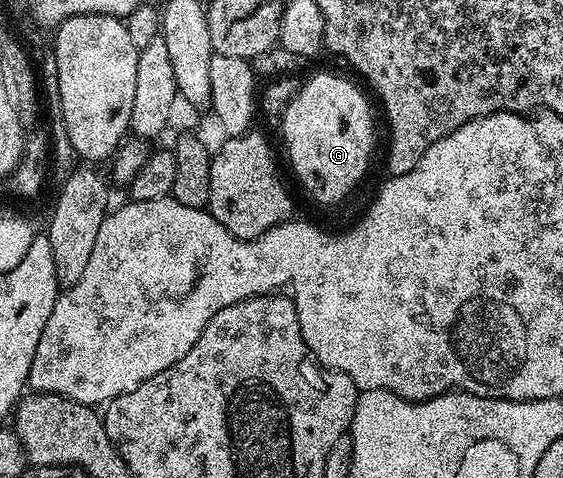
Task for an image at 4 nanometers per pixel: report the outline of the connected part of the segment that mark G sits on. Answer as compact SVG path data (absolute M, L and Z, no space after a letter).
M315 74L308 82L304 81L284 106L281 125L291 170L321 205L331 206L341 201L366 176L371 153L375 150L375 122L371 119L371 106L366 96L349 79L338 78L335 74Z

